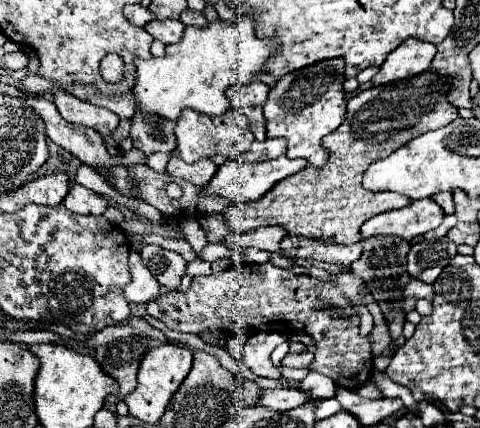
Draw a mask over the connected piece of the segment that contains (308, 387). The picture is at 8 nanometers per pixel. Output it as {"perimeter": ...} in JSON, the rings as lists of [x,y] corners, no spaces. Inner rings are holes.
{"perimeter":[[[314,372],[308,374],[296,388],[300,392],[308,394],[308,402],[322,402],[322,400],[336,396],[334,382],[322,374],[314,374]]]}

